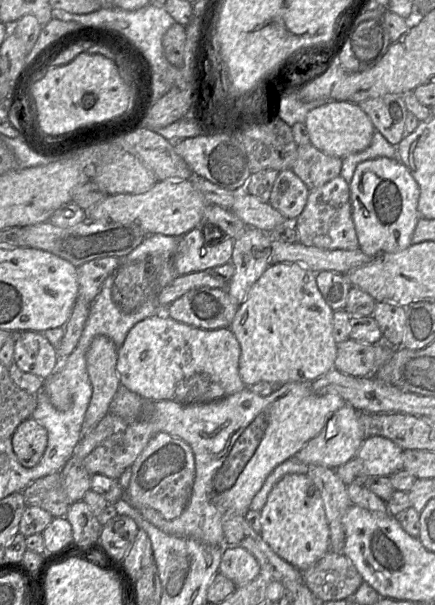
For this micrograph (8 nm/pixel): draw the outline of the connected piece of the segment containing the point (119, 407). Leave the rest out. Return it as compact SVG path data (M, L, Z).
M289 382L280 386L276 386L275 390L266 397L261 397L253 393L249 387L245 387L243 390L234 393L226 398L221 400L212 401L212 402L204 402L204 403L193 403L193 404L182 404L176 401L171 400L150 400L146 399L137 393L130 391L123 385L120 385L116 395L114 396L111 405L110 412L118 415L123 418L127 422L135 422L135 421L144 421L153 426L155 429L155 433L158 432L166 432L174 437L181 438L186 443L190 445L194 452L195 456L195 480L193 489L191 492L191 496L189 502L184 509L183 513L176 519L167 520L165 519L159 512L152 508L139 508L141 515L156 526L161 531L170 534L172 536L180 537L180 538L193 538L200 542L204 542L209 545L217 545L221 547L225 547L225 537L222 528L222 517L223 515L240 515L245 516L248 512L250 504L254 496L261 489L264 481L268 477L268 475L282 462L287 459L293 458L311 439L316 437L321 430L324 428L327 420L341 407L346 404L345 400L342 399L337 394L325 394L325 395L316 395L311 390L311 382Z

